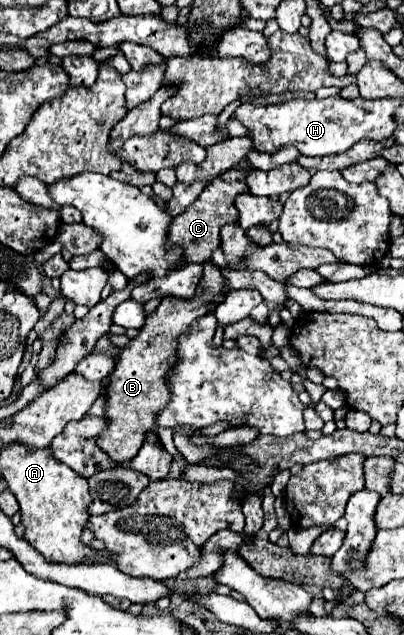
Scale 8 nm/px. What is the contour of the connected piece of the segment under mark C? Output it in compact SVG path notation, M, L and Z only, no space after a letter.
M232 168L228 172L222 172L204 188L204 192L198 196L196 202L192 202L182 214L178 214L172 220L172 226L168 232L168 242L184 248L186 262L204 264L212 256L212 252L220 246L220 228L226 224L238 222L238 210L234 206L234 198L238 194L250 192L248 184L246 184L246 176L250 172L252 172L252 168Z

